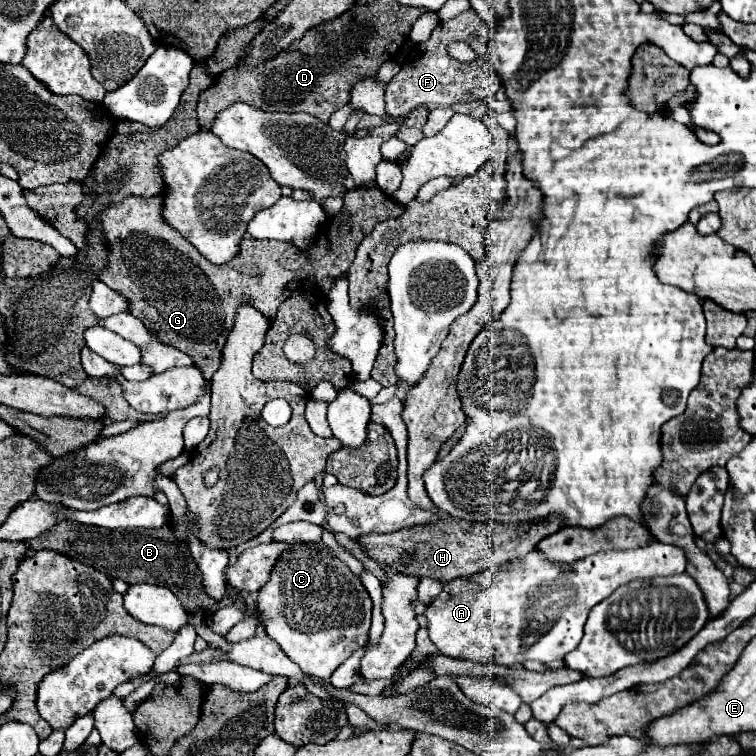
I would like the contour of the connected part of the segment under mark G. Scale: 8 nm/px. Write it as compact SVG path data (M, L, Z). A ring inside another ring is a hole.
M353 188L347 190L345 194L345 208L351 212L349 222L341 222L341 226L335 222L335 218L325 222L325 228L319 232L319 238L315 240L315 246L311 248L311 254L299 252L293 244L285 242L275 242L275 240L243 240L241 242L241 252L235 256L229 264L223 266L213 266L209 264L195 248L191 242L187 242L179 232L163 224L163 196L157 194L151 200L139 198L139 196L129 196L123 200L123 204L109 206L101 212L99 222L105 228L107 240L109 240L109 266L101 276L101 282L105 282L111 290L119 292L127 302L129 302L129 312L137 316L139 320L145 322L149 334L153 334L159 342L167 346L175 346L191 360L195 366L203 372L205 380L211 380L211 376L219 370L221 364L221 352L227 342L227 336L233 328L235 312L243 304L255 306L255 310L263 312L263 316L271 322L275 318L275 312L279 304L291 296L293 290L297 288L311 288L317 286L323 278L329 276L343 276L353 258L355 258L355 248L357 244L375 228L377 222L383 222L387 218L395 218L403 214L403 206L395 204L395 200L387 198L379 188Z

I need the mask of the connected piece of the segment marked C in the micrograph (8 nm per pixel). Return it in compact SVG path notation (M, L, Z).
M295 546L291 552L283 552L275 562L271 578L257 592L255 612L261 618L265 632L271 640L275 640L281 650L293 660L305 674L329 680L331 674L363 644L369 640L371 628L371 598L363 588L359 576L355 576L339 558L331 554L323 554L317 548Z

